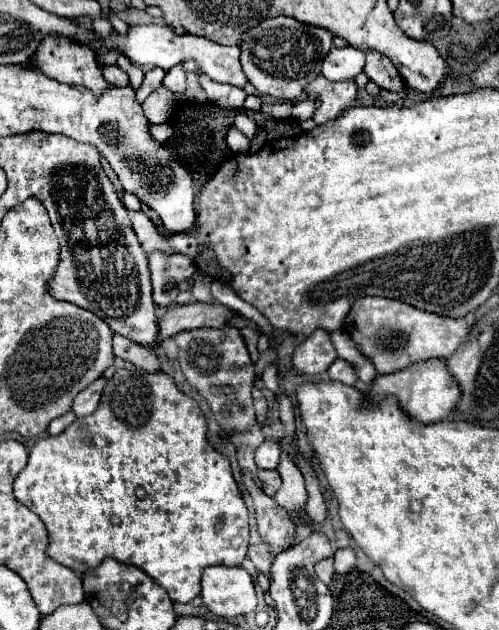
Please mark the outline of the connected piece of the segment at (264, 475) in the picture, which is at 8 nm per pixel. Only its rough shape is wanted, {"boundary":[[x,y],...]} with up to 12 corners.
{"boundary":[[257,470],[259,482],[267,496],[279,490],[277,470]]}

